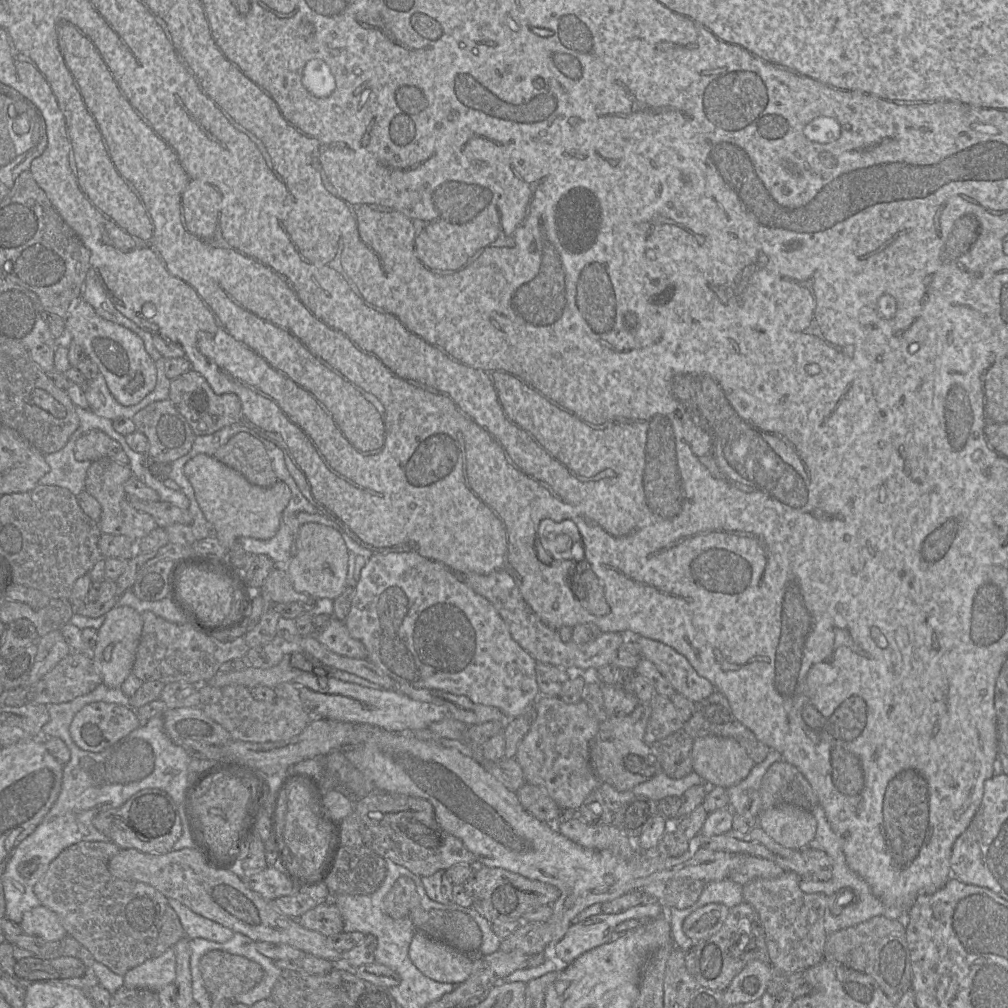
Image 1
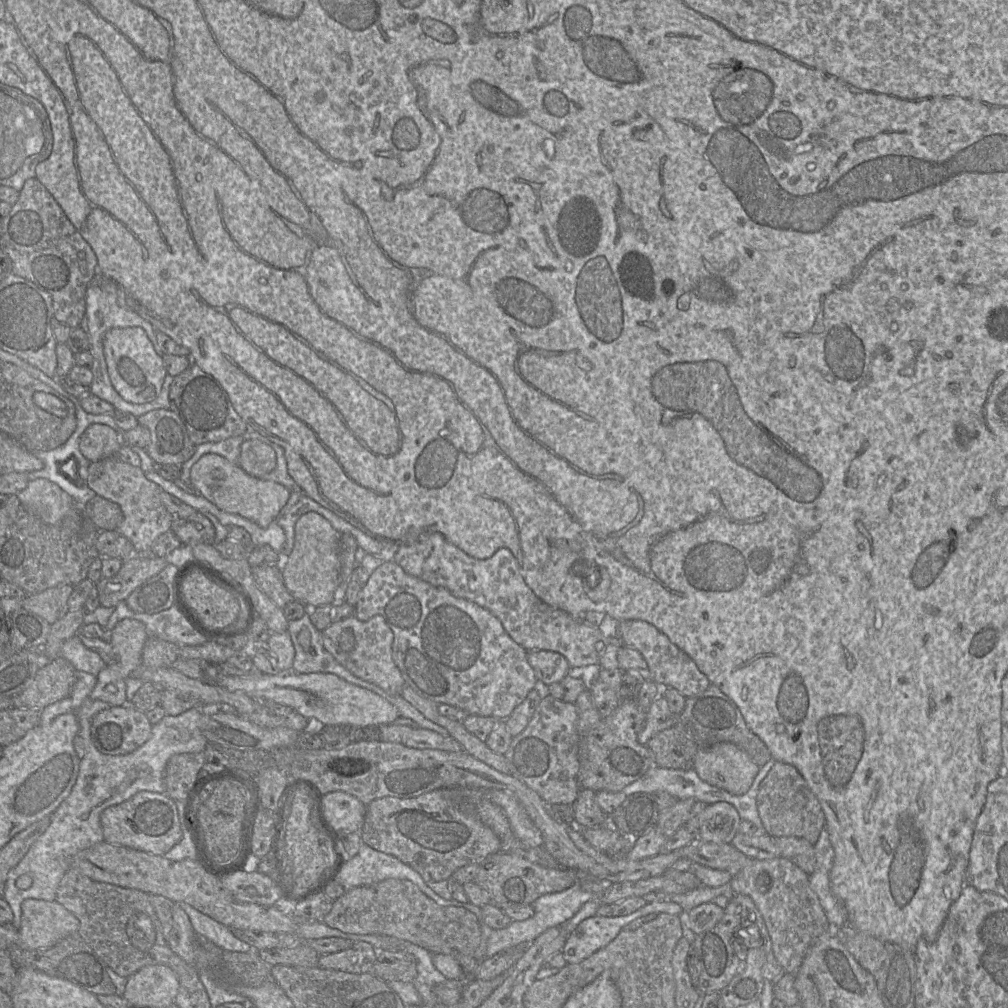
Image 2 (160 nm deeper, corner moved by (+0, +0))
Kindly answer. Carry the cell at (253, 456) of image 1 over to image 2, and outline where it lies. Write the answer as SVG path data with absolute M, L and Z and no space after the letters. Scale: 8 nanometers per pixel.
M246 440L241 444L238 465L250 476L260 478L277 466L275 451L259 440Z

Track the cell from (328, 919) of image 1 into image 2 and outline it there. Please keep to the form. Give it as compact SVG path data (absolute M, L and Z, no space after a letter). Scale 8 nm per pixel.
M386 879L372 885L355 887L333 901L330 912L322 922L327 926L349 934L380 934L395 937L399 940L409 941L430 953L445 954L453 957L461 965L465 982L474 979L474 974L479 968L479 961L474 953L481 942L481 929L477 917L465 908L441 907L426 896L417 885L406 879Z

